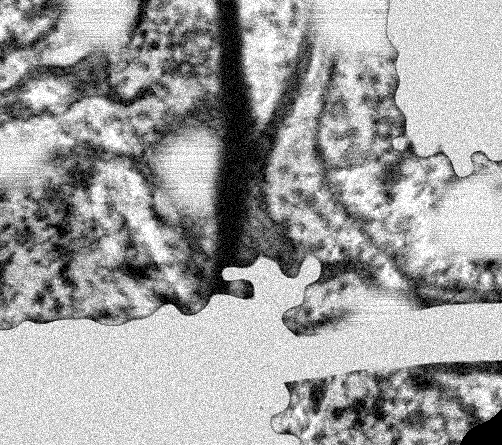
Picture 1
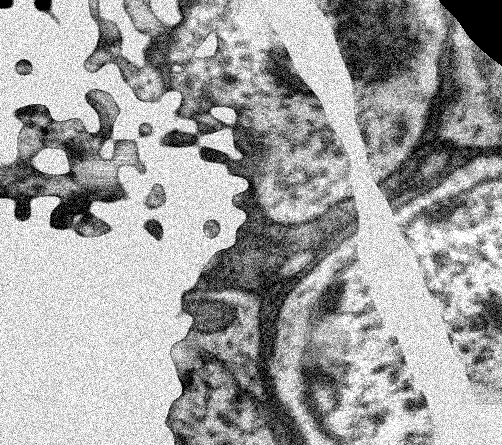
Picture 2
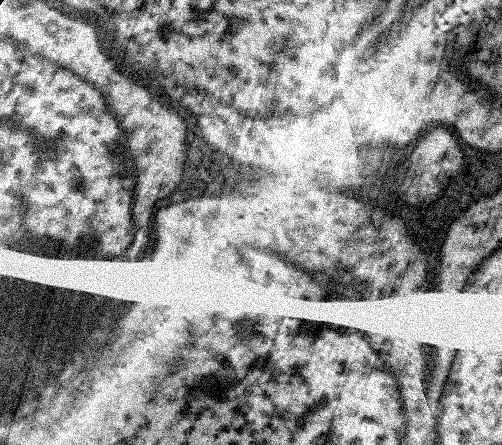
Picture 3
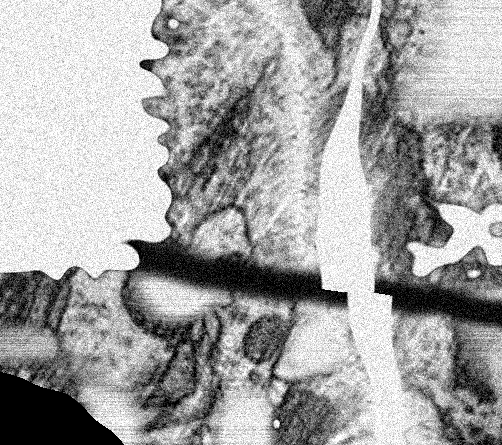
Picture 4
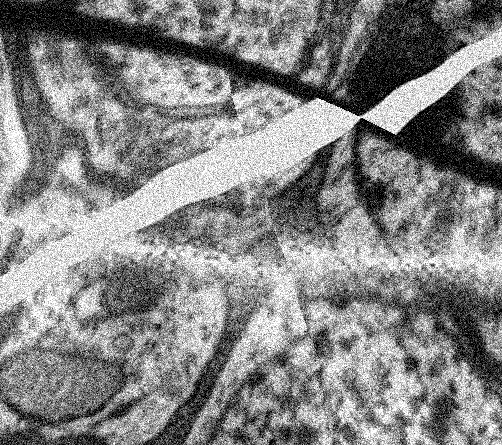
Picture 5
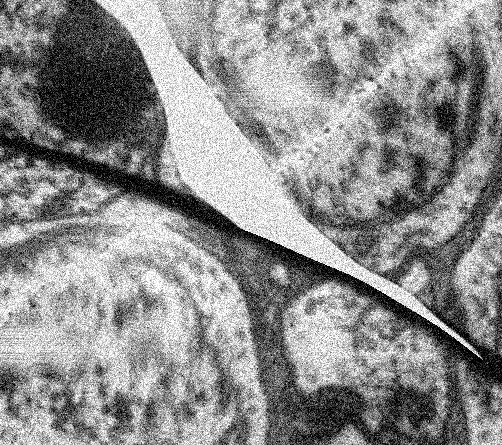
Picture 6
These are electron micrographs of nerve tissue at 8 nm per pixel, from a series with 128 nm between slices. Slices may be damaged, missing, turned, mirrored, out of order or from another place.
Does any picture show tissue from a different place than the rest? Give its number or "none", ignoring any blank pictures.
4

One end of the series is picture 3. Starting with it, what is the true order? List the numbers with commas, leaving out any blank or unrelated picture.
3, 6, 5, 1, 2

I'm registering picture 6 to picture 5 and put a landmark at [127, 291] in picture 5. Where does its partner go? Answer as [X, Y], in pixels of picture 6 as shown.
[365, 307]

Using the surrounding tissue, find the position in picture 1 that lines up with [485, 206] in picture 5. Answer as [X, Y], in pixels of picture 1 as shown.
[392, 434]

